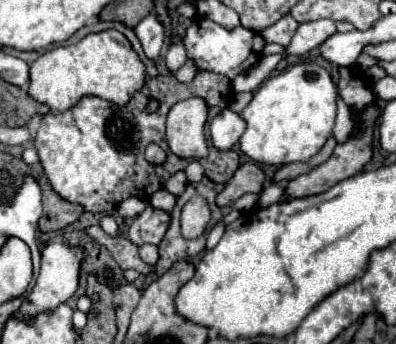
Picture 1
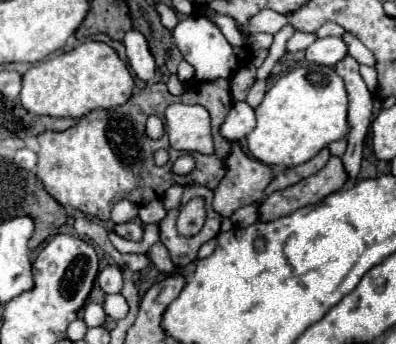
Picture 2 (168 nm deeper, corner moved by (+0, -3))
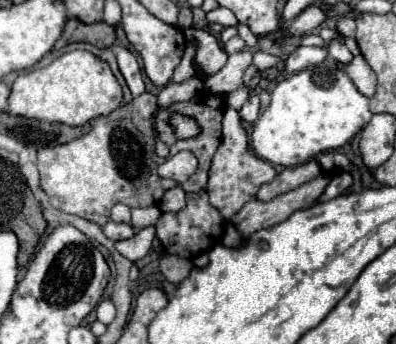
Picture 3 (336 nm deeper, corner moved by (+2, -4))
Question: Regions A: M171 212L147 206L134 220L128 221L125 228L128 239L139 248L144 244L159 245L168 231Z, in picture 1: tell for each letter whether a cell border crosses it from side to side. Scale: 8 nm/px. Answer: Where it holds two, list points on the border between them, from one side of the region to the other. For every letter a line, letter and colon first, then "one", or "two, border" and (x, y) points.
A: one

